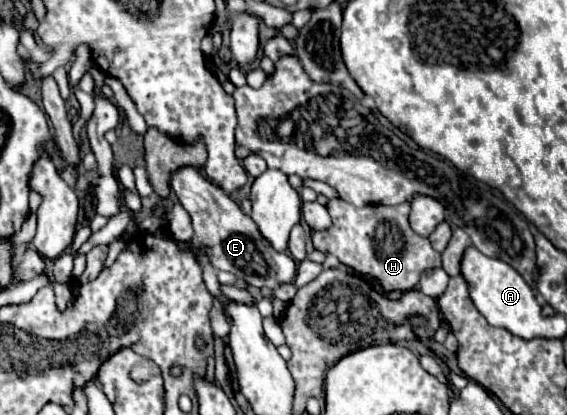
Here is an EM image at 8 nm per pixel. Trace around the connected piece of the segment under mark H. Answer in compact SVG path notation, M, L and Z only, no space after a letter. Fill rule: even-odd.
M334 198L330 200L328 210L332 216L332 228L326 232L314 232L314 248L324 254L334 254L344 266L352 268L354 274L370 280L382 294L390 294L394 290L414 290L422 272L442 266L442 258L438 252L434 252L430 240L418 236L410 228L408 202L398 206L356 208L340 198ZM380 226L386 228L386 244L376 240Z

